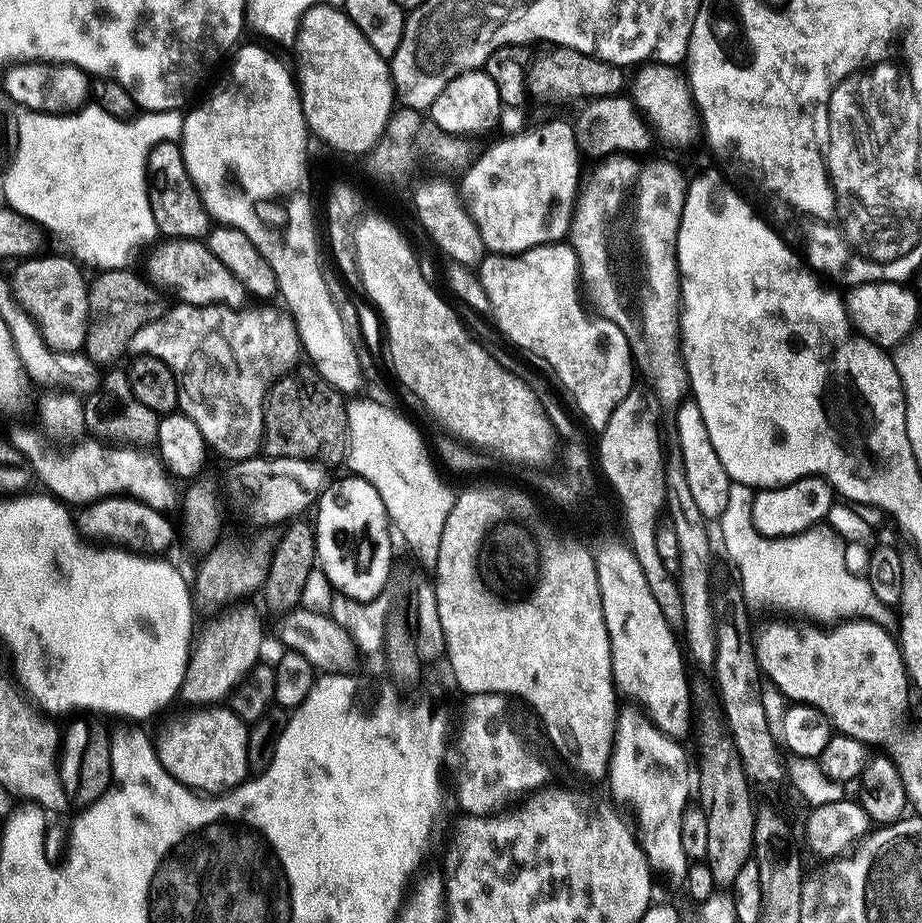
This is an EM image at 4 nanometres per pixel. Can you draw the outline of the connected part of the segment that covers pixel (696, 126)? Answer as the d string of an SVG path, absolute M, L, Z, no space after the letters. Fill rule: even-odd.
M645 63L635 69L636 77L630 80L630 99L640 115L648 121L657 141L665 140L676 148L686 148L698 140L702 125L688 88L688 77L679 67L670 64Z

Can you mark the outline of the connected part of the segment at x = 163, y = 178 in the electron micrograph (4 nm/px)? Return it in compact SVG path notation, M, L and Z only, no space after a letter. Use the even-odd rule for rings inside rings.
M167 140L154 146L148 155L148 197L154 210L157 231L167 239L201 239L210 228L210 217L186 170L179 143Z

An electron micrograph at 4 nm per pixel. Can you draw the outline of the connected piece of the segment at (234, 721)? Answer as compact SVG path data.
M206 706L197 707L190 716L184 720L172 720L160 732L160 737L155 737L154 751L158 754L160 759L160 767L164 768L169 776L175 778L177 784L183 784L185 789L191 790L197 794L223 794L231 792L233 788L243 784L245 780L249 779L250 769L248 767L248 729L249 725L228 706Z

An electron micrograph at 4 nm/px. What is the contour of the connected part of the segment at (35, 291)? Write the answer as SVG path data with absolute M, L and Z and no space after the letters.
M71 255L23 259L12 272L12 298L38 326L49 348L59 352L81 351L88 337L88 285L85 269Z

